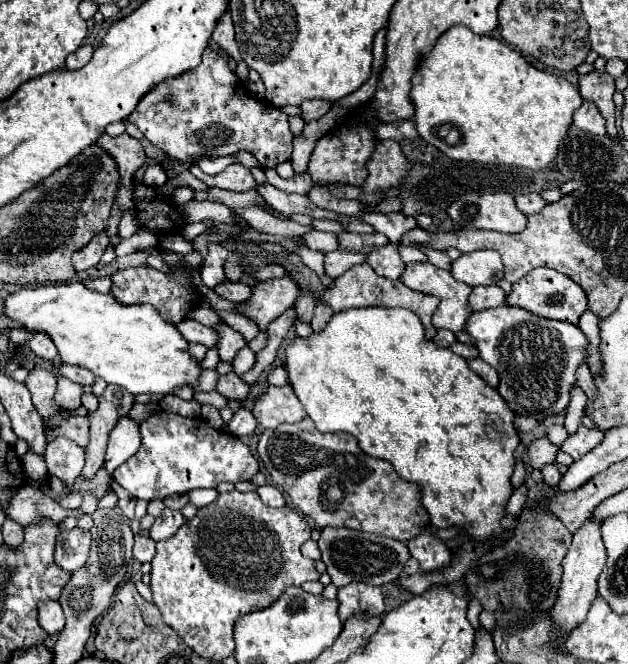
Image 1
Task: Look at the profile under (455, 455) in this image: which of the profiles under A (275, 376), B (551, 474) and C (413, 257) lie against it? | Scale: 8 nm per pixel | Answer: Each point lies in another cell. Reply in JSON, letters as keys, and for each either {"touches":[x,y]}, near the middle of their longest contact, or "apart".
{"A":{"touches":[287,373]},"B":"apart","C":"apart"}

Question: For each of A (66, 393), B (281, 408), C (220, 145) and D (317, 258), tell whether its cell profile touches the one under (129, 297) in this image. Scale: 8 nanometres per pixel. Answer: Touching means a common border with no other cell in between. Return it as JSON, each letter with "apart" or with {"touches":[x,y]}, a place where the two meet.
{"A":"apart","B":"apart","C":"apart","D":"apart"}

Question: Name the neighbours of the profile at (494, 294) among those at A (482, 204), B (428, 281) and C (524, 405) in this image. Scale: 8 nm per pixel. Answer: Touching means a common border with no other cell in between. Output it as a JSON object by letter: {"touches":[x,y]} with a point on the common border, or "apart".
{"A":"apart","B":{"touches":[468,301]},"C":{"touches":[489,308]}}

